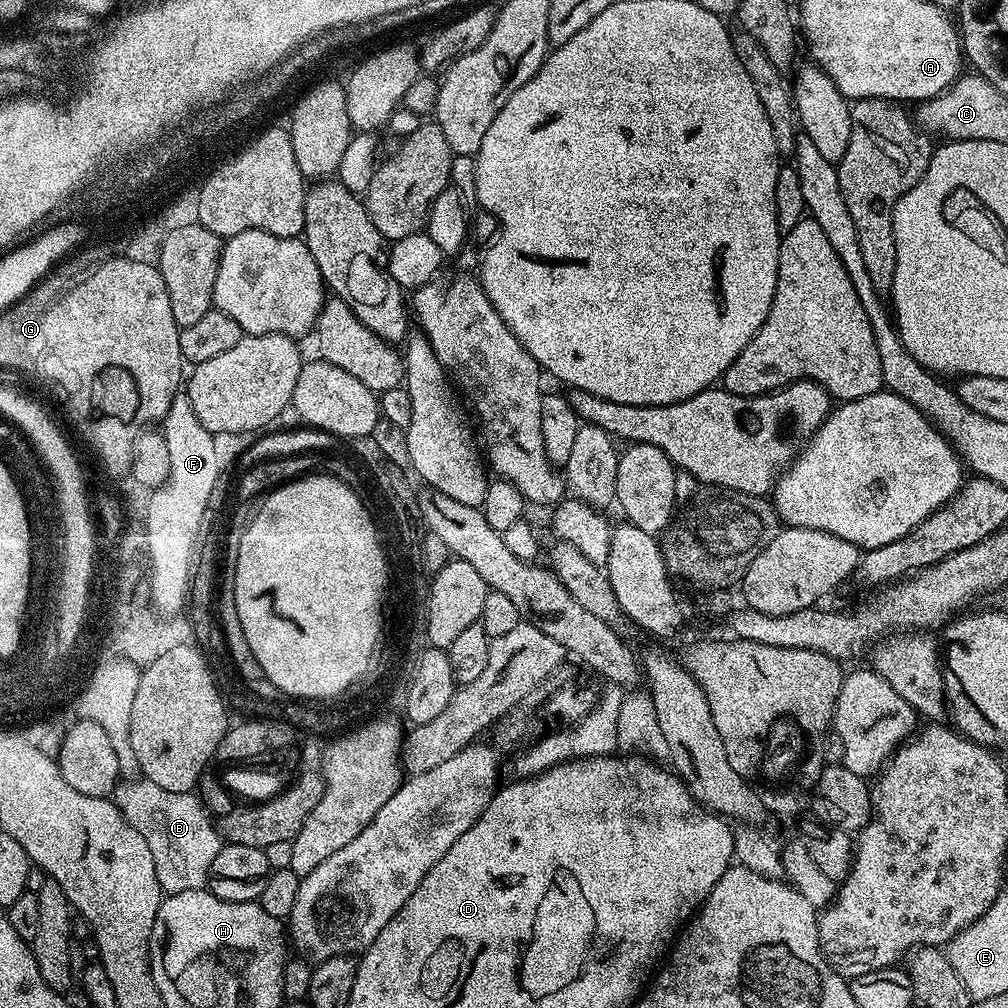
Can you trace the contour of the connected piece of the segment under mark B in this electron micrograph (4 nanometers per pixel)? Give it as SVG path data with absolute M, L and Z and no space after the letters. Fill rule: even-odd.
M144 777L119 781L112 792L113 803L146 840L154 857L160 889L167 895L205 887L214 858L224 842L219 829L208 818L203 801L192 792L163 790Z

